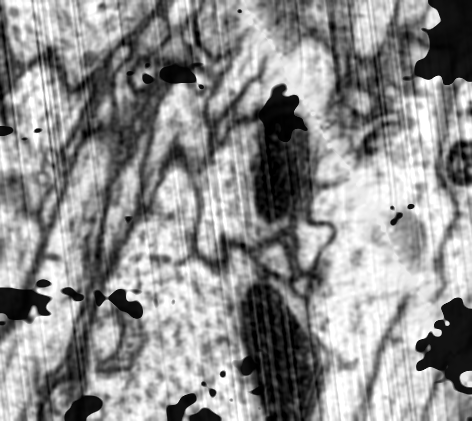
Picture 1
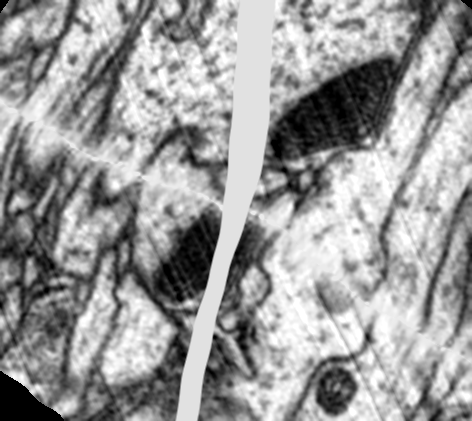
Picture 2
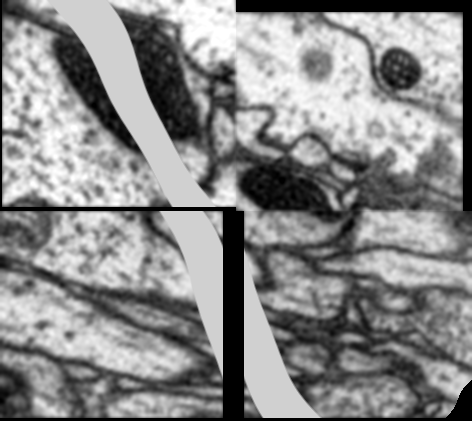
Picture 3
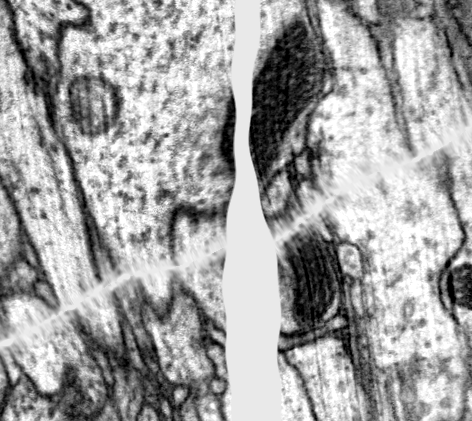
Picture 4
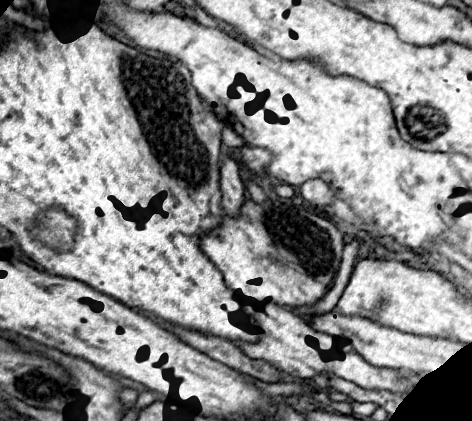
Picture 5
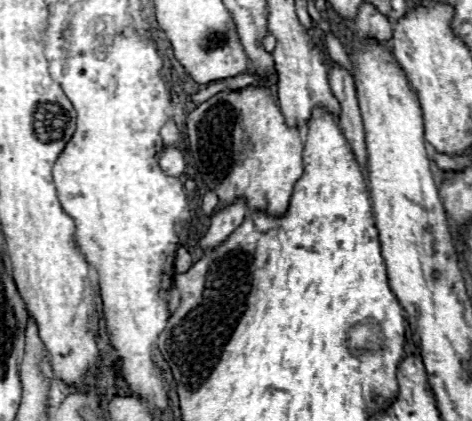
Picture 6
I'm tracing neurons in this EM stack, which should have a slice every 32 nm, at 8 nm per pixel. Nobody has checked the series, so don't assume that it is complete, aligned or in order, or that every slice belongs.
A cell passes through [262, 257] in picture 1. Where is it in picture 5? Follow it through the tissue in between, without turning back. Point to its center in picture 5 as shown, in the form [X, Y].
[233, 195]

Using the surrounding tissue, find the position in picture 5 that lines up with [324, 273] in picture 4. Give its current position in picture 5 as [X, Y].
[307, 224]

